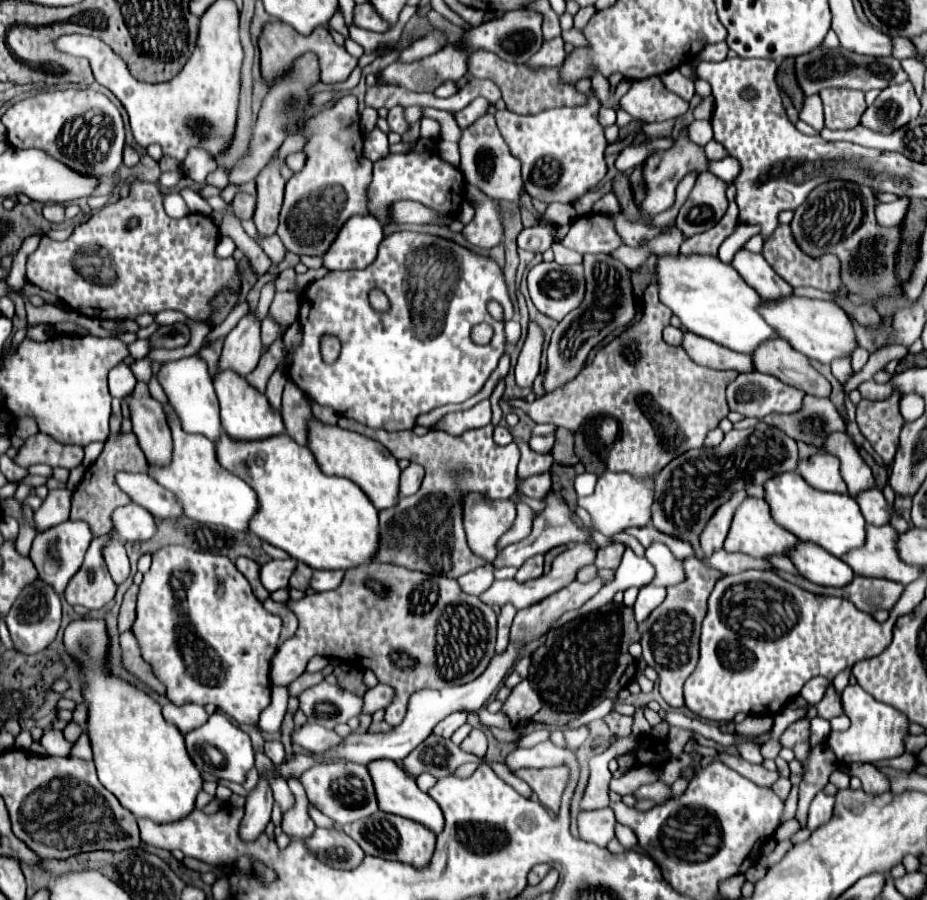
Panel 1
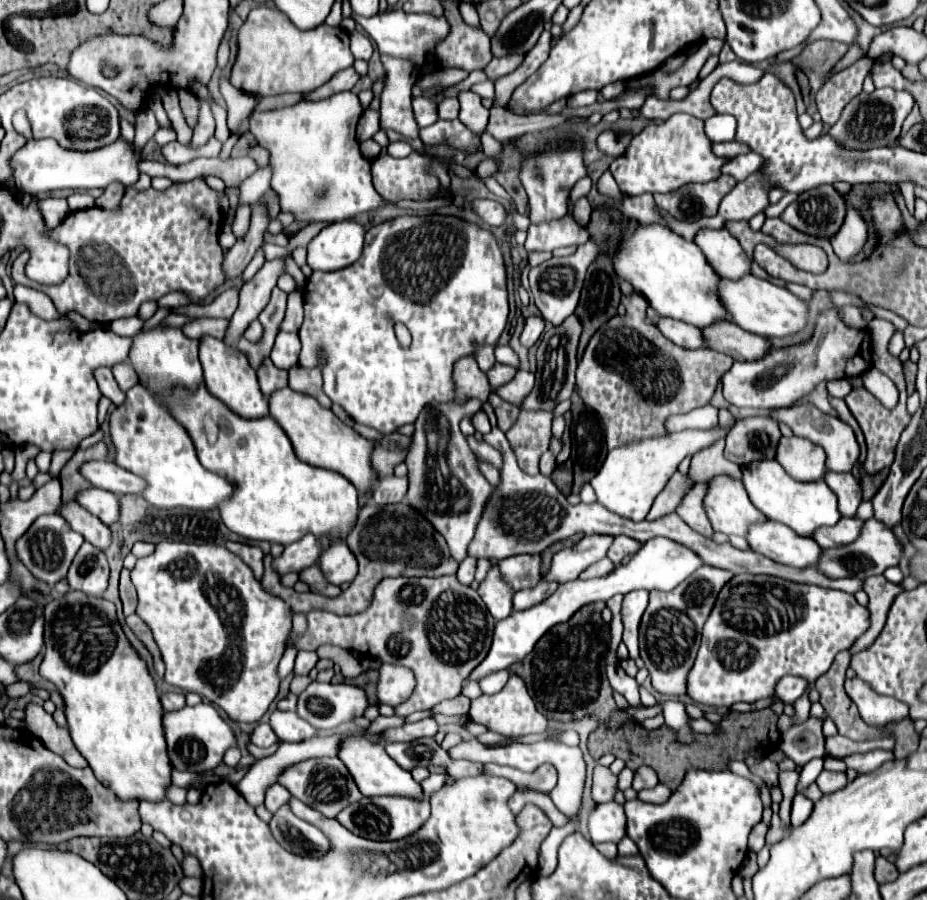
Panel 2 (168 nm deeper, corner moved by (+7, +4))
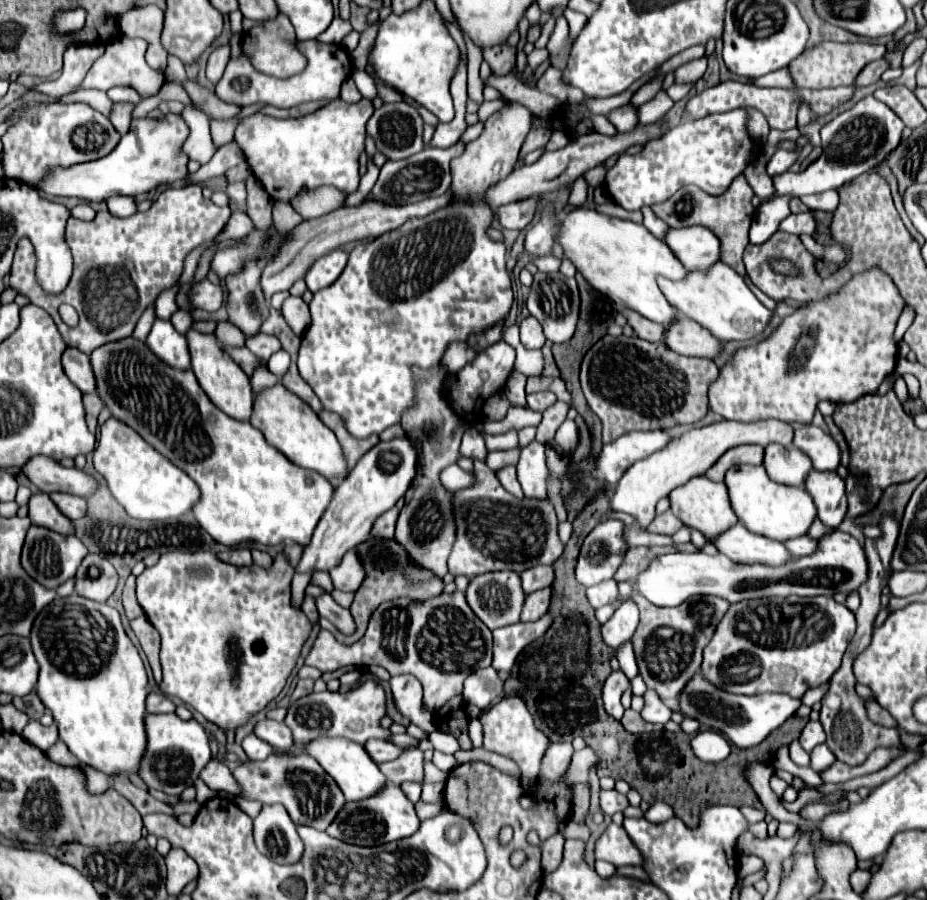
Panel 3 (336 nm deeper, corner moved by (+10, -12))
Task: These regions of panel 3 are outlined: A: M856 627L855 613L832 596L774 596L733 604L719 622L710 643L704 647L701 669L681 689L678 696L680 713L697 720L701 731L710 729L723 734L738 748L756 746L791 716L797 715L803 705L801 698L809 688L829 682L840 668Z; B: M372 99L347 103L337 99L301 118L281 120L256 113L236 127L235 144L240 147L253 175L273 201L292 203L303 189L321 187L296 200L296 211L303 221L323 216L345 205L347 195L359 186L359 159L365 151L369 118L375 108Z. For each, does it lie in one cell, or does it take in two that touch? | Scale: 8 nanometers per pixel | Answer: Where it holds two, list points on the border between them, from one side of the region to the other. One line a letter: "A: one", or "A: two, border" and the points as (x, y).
A: two, border (701, 669), (708, 679), (728, 691), (745, 695), (780, 692), (800, 699)
B: two, border (321, 185), (331, 184), (338, 187), (346, 195)

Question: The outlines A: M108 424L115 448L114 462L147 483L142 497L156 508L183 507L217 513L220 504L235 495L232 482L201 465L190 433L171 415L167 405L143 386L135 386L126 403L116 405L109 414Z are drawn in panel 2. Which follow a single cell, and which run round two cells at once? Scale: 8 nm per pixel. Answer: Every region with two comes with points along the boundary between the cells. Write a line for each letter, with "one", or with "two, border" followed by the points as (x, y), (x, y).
A: one

